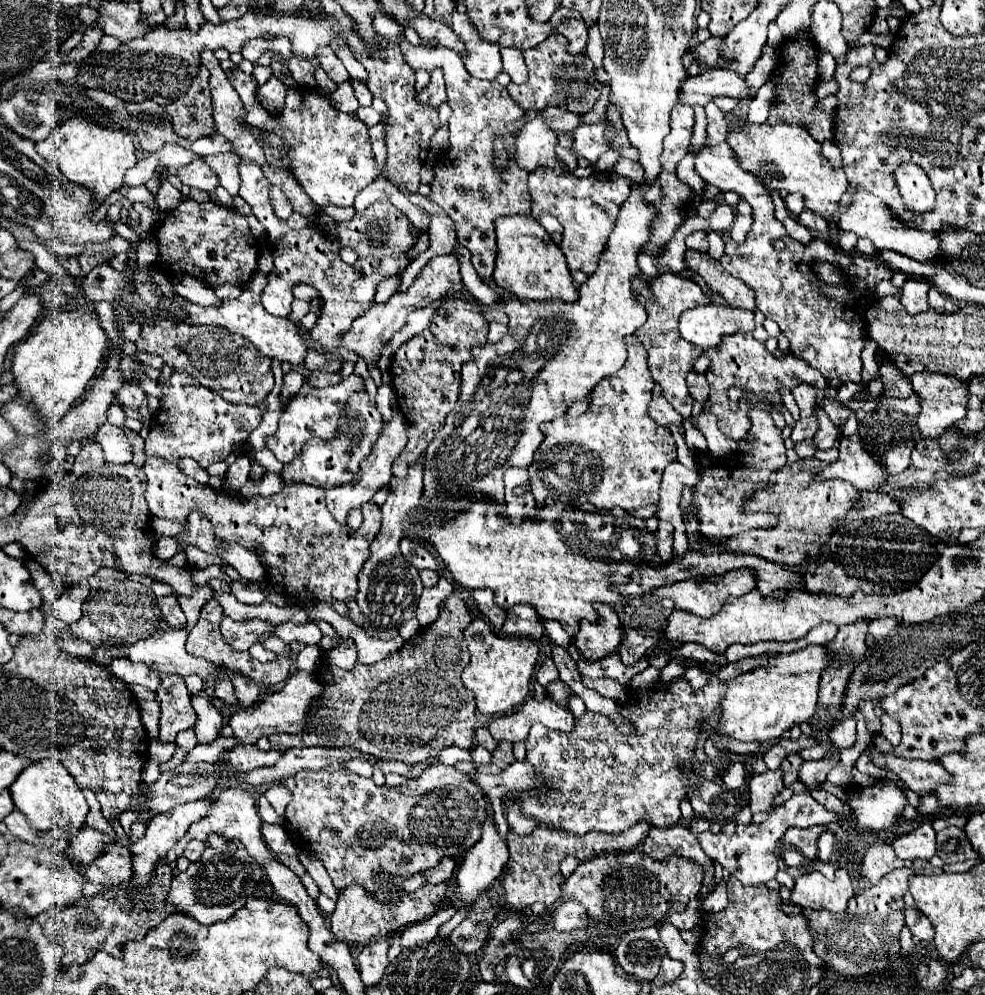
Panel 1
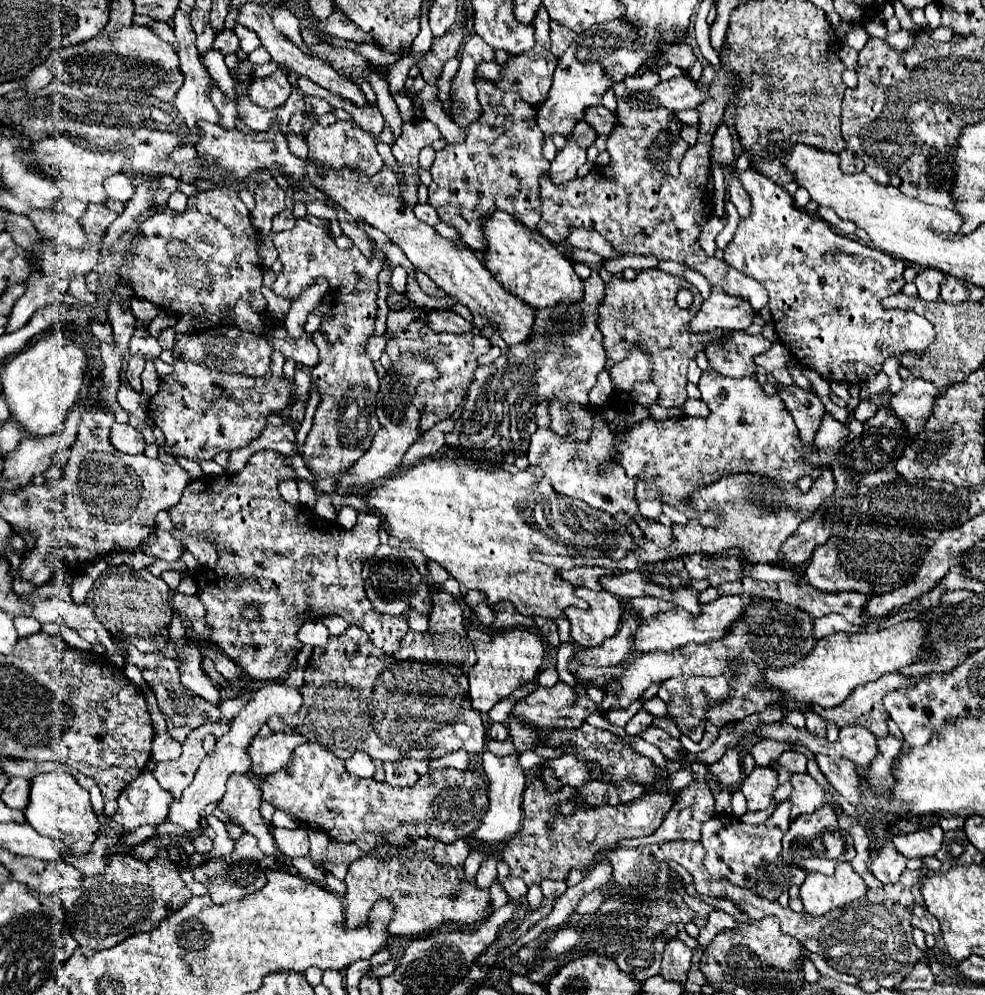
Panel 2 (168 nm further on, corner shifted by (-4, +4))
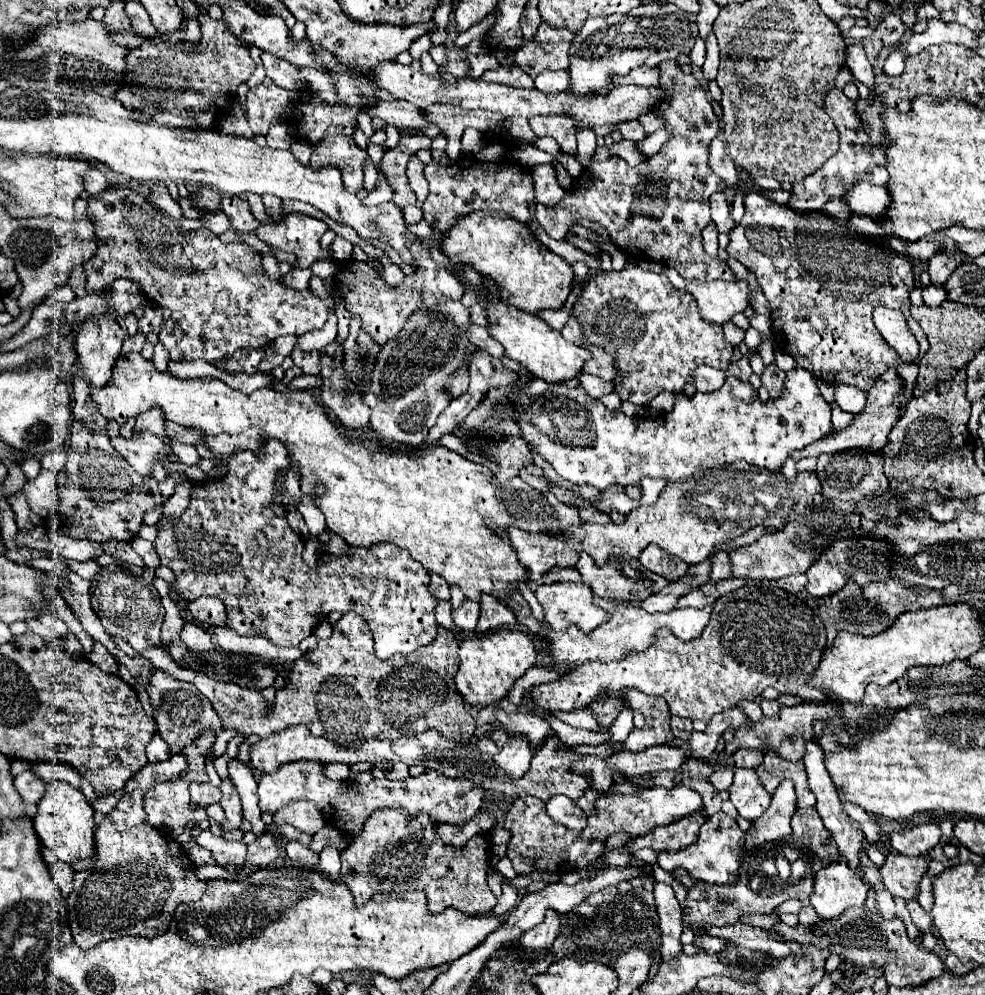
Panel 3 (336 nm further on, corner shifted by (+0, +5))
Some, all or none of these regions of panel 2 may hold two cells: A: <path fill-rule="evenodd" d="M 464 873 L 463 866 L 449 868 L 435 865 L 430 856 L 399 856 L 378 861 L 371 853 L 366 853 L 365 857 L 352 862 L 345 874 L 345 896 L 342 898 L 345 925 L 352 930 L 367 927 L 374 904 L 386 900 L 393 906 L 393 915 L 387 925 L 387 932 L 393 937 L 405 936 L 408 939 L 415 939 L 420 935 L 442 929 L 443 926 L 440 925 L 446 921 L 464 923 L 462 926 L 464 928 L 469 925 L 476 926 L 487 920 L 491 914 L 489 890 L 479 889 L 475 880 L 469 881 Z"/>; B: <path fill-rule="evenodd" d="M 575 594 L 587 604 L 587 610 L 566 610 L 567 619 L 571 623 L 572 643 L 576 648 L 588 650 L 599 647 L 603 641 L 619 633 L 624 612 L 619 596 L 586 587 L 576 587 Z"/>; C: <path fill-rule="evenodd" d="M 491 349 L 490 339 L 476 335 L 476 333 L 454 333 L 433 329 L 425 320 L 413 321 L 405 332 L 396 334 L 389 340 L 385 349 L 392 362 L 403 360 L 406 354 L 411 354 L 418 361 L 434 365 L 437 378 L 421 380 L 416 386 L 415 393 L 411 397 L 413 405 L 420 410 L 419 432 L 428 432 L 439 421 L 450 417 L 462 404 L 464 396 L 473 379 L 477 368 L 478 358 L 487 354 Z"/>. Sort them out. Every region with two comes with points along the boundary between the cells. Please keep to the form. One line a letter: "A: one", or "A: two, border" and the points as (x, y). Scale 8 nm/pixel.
A: one
B: one
C: one

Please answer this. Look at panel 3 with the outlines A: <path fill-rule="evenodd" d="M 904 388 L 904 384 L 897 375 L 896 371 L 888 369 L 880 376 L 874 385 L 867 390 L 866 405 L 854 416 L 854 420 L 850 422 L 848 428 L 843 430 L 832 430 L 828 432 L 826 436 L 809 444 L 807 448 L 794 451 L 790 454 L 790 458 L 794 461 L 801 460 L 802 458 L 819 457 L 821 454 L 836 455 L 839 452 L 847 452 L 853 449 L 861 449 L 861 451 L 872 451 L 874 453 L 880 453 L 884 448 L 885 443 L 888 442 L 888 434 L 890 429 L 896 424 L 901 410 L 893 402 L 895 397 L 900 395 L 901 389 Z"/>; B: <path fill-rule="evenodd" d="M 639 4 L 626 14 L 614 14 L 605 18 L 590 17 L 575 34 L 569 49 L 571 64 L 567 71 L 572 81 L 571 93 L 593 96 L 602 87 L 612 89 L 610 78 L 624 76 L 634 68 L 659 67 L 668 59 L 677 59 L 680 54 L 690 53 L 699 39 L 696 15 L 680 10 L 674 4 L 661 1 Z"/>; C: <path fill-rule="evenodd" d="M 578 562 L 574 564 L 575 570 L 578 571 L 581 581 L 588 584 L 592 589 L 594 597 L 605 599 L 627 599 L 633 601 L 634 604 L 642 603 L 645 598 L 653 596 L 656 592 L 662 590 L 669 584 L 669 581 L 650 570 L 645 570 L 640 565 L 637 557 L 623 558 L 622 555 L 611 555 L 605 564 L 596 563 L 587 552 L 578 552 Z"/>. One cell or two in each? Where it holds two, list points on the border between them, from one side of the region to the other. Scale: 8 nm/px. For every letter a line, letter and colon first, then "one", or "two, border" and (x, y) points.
A: one
B: one
C: one

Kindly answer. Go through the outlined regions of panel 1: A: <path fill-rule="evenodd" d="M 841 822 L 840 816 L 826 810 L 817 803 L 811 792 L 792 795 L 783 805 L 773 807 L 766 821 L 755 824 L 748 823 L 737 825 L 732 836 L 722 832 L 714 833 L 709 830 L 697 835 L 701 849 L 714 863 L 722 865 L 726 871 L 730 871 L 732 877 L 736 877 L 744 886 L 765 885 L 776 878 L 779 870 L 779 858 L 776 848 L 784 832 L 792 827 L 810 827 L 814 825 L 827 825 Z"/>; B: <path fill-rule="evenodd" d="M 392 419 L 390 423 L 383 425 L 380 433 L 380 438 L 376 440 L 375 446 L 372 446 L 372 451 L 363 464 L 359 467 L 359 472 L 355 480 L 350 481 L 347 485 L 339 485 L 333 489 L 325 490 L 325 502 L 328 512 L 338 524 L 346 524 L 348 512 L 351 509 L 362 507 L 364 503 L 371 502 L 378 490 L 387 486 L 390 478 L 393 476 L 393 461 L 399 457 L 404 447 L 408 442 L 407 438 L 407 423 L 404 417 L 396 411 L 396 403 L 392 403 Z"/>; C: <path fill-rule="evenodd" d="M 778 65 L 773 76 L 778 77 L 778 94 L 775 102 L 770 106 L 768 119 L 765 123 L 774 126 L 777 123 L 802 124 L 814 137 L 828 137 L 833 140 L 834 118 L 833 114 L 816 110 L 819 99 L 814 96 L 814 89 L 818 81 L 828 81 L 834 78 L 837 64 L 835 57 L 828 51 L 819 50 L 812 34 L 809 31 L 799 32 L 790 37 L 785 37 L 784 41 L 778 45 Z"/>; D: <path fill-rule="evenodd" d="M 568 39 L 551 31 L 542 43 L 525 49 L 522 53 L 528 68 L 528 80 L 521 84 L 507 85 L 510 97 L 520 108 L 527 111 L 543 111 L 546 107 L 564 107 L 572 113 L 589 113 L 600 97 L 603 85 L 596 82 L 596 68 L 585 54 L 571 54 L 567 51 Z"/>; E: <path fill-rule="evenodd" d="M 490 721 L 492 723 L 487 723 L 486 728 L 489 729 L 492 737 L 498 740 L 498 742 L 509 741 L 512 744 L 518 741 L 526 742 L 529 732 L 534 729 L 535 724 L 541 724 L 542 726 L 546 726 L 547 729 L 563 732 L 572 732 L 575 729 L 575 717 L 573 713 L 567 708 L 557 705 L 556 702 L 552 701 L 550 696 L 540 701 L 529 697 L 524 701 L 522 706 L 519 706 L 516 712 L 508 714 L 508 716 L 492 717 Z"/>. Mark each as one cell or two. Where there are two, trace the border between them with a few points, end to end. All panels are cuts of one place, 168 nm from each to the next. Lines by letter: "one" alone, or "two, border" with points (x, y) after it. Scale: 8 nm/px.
A: one
B: one
C: two, border (819, 50), (817, 54), (817, 73), (820, 79)
D: one
E: one

